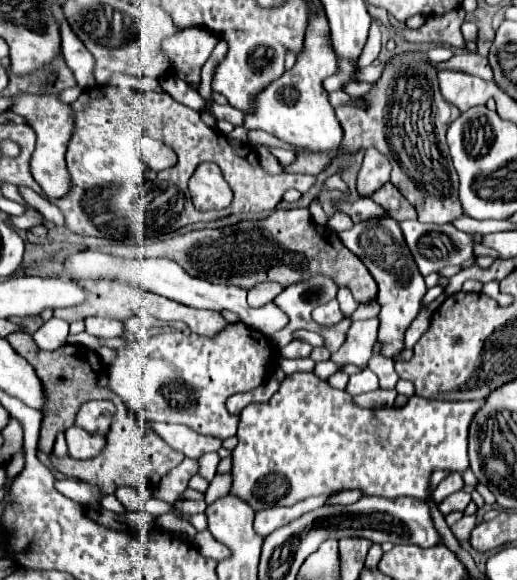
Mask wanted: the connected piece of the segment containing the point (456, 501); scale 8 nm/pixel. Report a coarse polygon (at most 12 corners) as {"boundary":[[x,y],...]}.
{"boundary":[[457,491],[441,501],[443,515],[465,511],[471,495]]}

